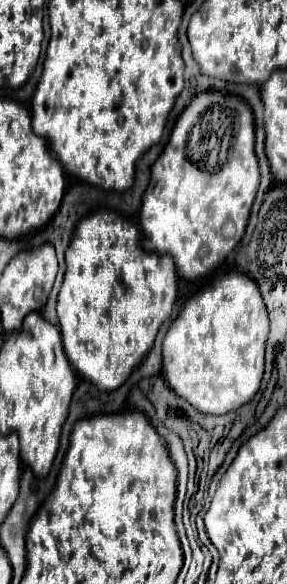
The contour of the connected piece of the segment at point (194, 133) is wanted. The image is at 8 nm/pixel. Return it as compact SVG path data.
M221 91L197 93L179 115L171 137L151 167L151 181L143 195L141 231L145 251L173 255L179 277L193 281L221 265L241 241L259 189L261 173L255 155L255 119L249 103Z

